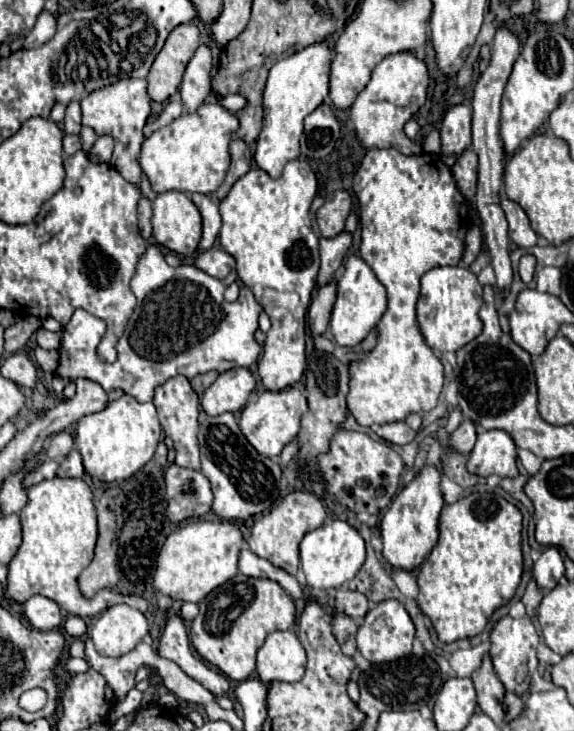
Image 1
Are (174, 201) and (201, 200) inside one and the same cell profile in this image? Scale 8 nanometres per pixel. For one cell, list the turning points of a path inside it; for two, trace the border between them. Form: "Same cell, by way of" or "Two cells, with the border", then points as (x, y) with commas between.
Two cells, with the border (189, 194), (191, 200), (193, 200), (195, 206), (199, 209), (200, 215), (202, 216), (202, 238), (199, 242), (196, 255)

